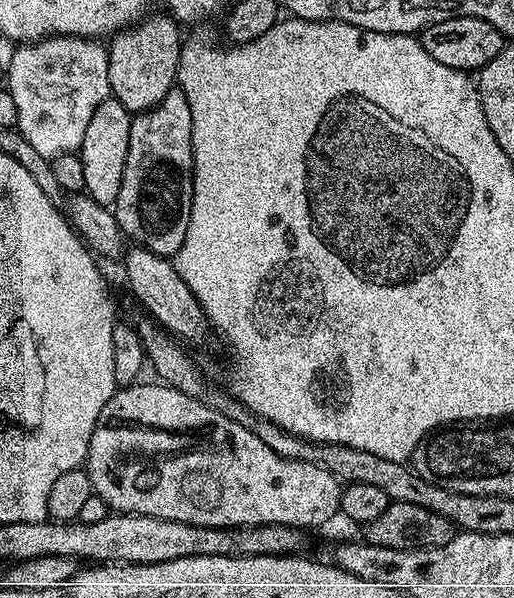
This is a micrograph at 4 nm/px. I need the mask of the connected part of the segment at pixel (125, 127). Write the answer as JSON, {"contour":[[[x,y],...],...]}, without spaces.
{"contour":[[[114,98],[106,99],[94,115],[90,117],[90,126],[86,126],[86,138],[82,138],[82,146],[78,150],[82,170],[86,177],[84,191],[94,202],[115,205],[118,190],[122,190],[122,170],[126,166],[126,154],[130,146],[130,126],[133,113],[122,106]]]}

